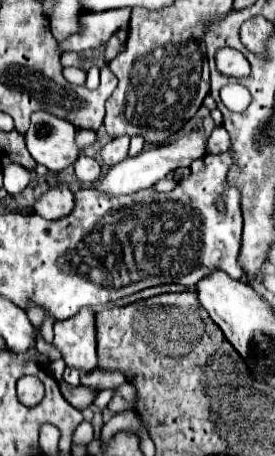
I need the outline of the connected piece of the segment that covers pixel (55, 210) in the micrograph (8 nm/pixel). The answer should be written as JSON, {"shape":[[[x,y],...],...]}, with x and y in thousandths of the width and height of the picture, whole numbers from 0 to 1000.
{"shape":[[[222,406],[222,410],[200,410],[200,414],[178,414],[127,450],[127,467],[142,467],[149,476],[164,480],[222,480],[222,476],[244,476],[273,454],[273,441],[265,441],[265,423],[251,419],[244,406]]]}

